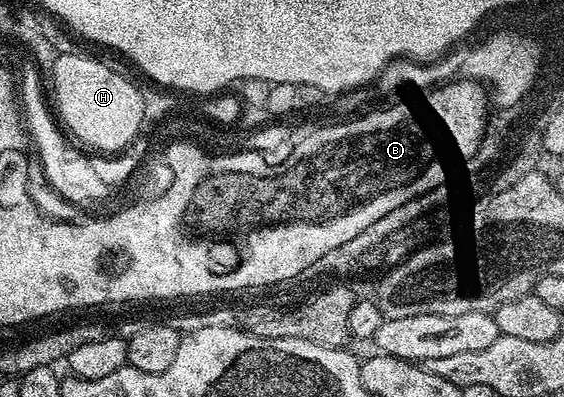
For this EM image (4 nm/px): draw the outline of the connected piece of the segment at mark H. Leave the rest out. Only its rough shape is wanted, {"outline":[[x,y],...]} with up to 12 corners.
{"outline":[[91,56],[49,75],[62,127],[118,151],[134,133],[134,79]]}

